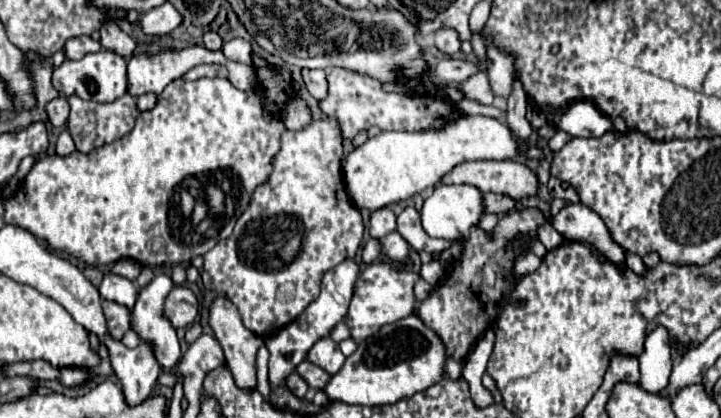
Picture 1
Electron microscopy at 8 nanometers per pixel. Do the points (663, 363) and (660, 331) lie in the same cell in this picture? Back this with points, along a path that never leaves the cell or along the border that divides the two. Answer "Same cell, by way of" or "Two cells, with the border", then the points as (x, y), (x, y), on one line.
Same cell, by way of (657, 347)

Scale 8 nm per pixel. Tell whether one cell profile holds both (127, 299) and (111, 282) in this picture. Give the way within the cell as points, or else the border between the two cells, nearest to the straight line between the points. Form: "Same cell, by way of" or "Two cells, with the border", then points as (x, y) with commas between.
Same cell, by way of (120, 287)

